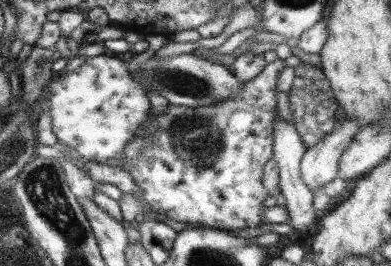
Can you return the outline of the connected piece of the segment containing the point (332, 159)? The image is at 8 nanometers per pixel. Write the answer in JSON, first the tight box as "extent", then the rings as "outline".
{"extent":[300,117,358,192],"outline":[[[346,117],[303,154],[300,161],[301,177],[312,192],[337,177],[339,158],[358,129],[356,121]]]}

